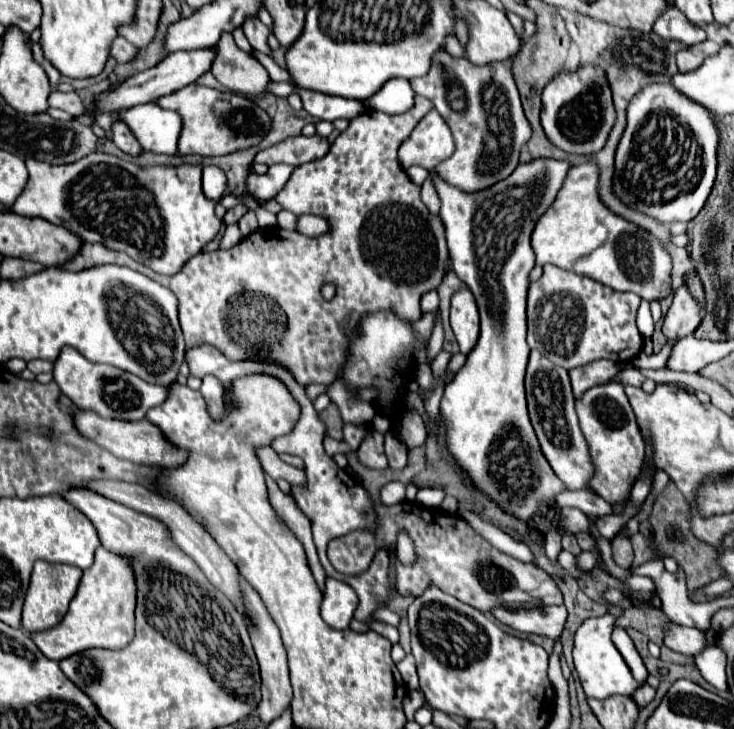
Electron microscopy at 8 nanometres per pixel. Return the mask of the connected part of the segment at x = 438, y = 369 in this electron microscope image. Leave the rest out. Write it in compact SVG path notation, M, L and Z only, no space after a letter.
M442 350L434 359L433 363L431 364L430 368L432 374L434 376L442 376L444 374L444 370L448 365L448 362L451 358L451 354L445 350Z

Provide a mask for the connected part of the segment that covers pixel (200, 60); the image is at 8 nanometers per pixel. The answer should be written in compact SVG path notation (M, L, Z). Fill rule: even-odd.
M204 48L204 50L194 50L194 52L174 52L168 54L162 62L158 62L154 68L148 68L136 76L130 76L128 80L124 80L120 86L116 88L108 88L104 92L100 92L94 98L94 106L92 106L92 114L100 114L100 112L112 112L118 114L120 110L128 110L134 108L138 104L146 104L146 102L154 102L160 96L166 96L168 92L176 92L192 82L196 82L198 76L202 76L206 70L210 70L212 60L214 60L216 52L214 48Z

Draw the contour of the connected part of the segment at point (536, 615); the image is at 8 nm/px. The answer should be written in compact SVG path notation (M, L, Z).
M546 606L546 608L534 608L534 610L508 610L508 608L494 608L492 614L508 624L510 628L518 632L528 634L542 634L554 640L560 640L568 612L566 606Z

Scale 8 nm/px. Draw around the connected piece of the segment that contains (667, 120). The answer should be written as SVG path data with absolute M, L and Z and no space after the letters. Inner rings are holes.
M650 84L646 86L640 94L634 96L634 100L630 102L628 106L628 124L626 124L626 130L620 138L620 144L618 144L618 150L616 150L616 176L612 180L612 186L616 188L616 196L620 196L620 200L624 200L624 204L628 204L628 208L636 208L638 212L644 212L646 216L654 218L654 220L660 220L662 224L670 224L670 222L690 222L700 210L702 206L706 204L708 196L710 196L710 190L712 190L712 184L714 184L714 178L716 178L716 148L718 148L718 130L716 130L716 118L706 110L702 108L700 104L688 100L686 96L682 96L672 84Z

